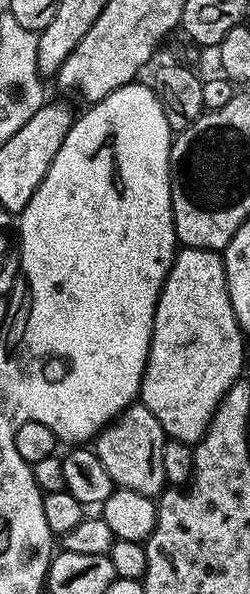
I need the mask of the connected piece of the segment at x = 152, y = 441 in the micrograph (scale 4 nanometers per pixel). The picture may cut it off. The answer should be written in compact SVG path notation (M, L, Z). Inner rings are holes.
M144 405L126 407L116 419L110 419L95 437L95 450L103 469L111 473L118 488L126 487L135 493L150 497L160 496L166 490L163 469L163 449L167 442L165 430L155 421L155 413ZM97 443L97 444L96 444Z

